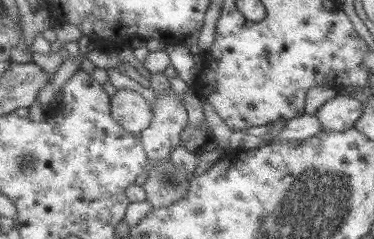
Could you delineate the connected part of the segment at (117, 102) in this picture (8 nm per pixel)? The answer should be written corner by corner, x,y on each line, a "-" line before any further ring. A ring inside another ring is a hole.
127,88
117,89
110,96
110,111
121,127
137,136
143,129
149,128
153,120
153,111
147,99

